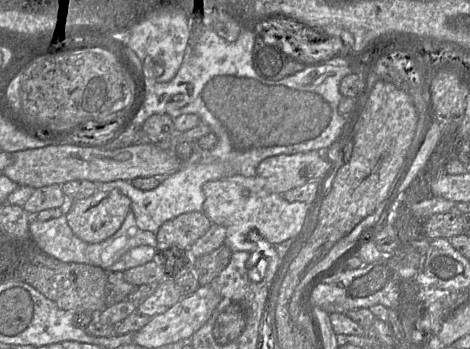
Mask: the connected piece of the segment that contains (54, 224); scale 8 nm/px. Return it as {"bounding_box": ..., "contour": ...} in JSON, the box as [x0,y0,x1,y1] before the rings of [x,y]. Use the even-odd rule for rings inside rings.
{"bounding_box":[29,201,91,263],"contour":[[[69,201],[61,209],[62,216],[44,222],[31,216],[29,234],[36,249],[64,263],[91,263],[87,256],[89,243],[76,236],[67,223]]]}

